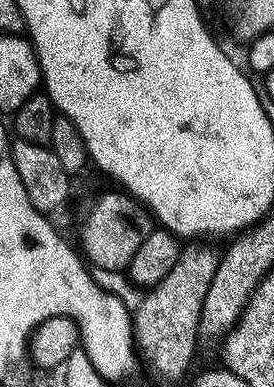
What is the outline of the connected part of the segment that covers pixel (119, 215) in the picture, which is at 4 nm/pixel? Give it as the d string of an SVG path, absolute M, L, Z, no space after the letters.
M122 190L114 191L103 192L92 202L83 220L83 229L79 232L78 247L92 269L122 273L133 262L133 254L141 250L143 237L152 231L153 220L138 200Z

